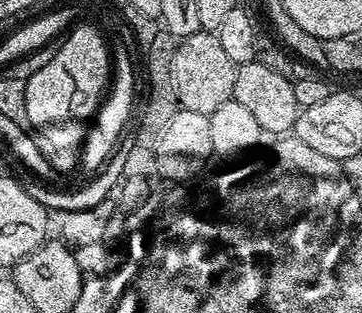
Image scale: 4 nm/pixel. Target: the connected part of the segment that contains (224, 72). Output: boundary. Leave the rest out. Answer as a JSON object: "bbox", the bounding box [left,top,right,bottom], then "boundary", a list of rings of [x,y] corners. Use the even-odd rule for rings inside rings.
{"bbox":[171,29,237,116],"boundary":[[[202,29],[193,36],[182,39],[176,48],[171,68],[177,82],[180,107],[189,112],[201,112],[208,116],[217,112],[221,104],[232,101],[236,69],[237,64],[229,60],[218,33]]]}

